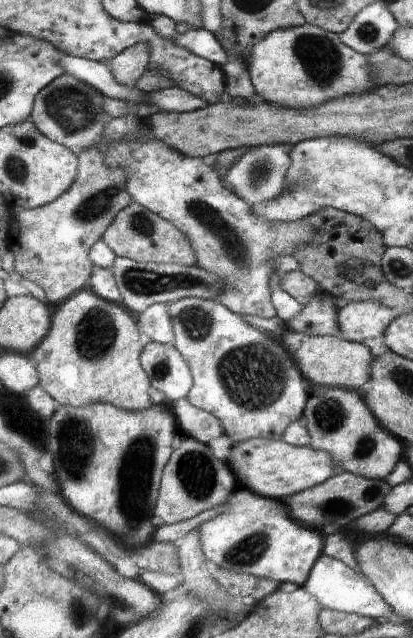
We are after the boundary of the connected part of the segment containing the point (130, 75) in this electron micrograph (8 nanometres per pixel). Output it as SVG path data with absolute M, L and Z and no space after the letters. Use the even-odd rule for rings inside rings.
M135 44L127 50L123 50L111 60L110 70L117 80L117 84L121 86L129 86L129 88L136 88L139 76L149 66L149 44Z

